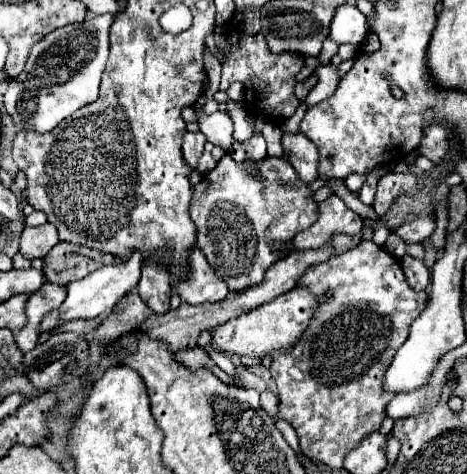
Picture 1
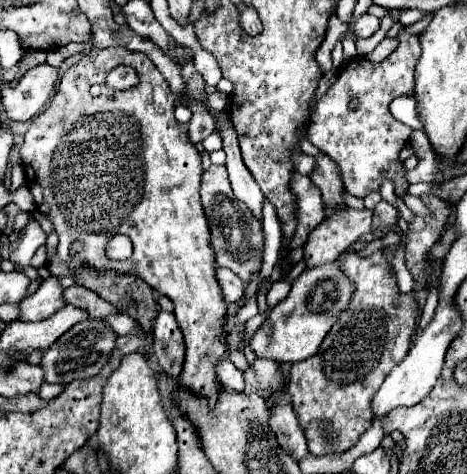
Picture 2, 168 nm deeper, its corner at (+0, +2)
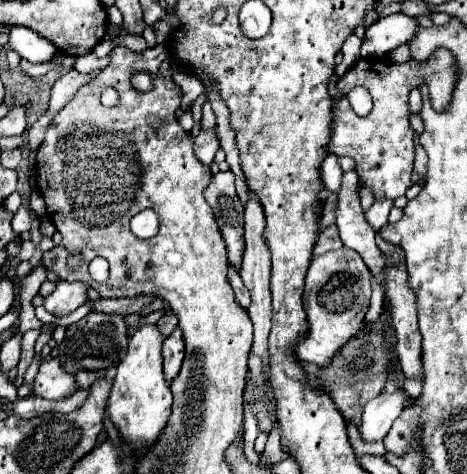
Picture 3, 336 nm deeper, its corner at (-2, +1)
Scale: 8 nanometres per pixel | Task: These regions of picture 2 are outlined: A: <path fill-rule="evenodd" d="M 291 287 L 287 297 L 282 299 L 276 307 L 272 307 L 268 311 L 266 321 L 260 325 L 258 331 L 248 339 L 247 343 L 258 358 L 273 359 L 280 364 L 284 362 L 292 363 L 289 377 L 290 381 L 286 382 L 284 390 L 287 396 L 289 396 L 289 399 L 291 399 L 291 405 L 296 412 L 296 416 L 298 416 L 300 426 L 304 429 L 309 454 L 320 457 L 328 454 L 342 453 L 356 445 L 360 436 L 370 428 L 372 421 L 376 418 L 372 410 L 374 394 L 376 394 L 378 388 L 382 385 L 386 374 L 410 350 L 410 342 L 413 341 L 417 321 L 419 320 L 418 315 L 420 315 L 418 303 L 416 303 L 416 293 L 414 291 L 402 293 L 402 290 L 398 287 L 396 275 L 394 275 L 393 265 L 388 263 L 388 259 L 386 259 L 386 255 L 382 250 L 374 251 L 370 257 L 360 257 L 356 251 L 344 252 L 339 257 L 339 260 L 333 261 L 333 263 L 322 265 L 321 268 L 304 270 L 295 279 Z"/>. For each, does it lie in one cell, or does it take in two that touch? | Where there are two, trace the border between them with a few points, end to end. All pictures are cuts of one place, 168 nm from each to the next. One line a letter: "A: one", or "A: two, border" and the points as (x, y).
A: two, border (339, 260), (338, 268), (354, 285), (349, 300), (322, 338), (317, 350), (292, 364)

